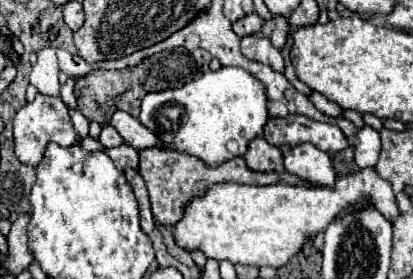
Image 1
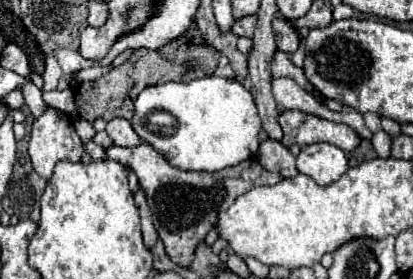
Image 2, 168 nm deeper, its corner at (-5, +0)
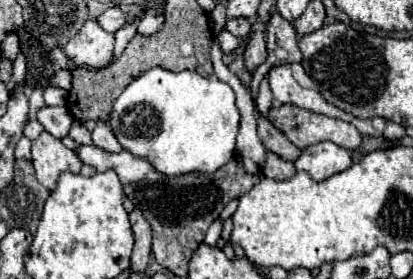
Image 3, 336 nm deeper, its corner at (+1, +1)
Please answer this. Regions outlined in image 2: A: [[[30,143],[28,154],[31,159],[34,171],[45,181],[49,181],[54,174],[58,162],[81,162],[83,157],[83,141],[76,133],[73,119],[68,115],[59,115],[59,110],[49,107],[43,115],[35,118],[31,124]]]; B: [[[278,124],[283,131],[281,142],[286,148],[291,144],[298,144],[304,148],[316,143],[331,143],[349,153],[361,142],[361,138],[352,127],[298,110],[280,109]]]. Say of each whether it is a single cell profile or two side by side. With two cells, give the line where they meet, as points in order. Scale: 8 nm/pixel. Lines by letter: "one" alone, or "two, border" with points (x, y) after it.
A: one
B: one

